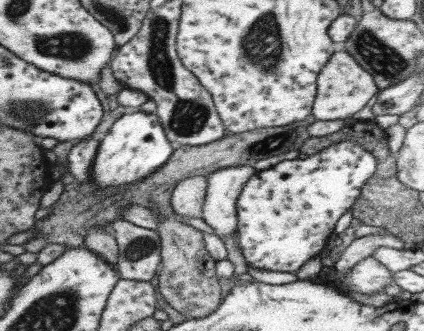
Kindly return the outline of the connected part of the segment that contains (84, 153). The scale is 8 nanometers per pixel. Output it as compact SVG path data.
M114 115L104 117L97 125L96 131L88 138L78 141L69 149L66 156L68 160L68 173L74 176L74 179L80 184L87 184L89 175L91 175L91 165L99 146L102 136L108 131L108 128L114 123Z

